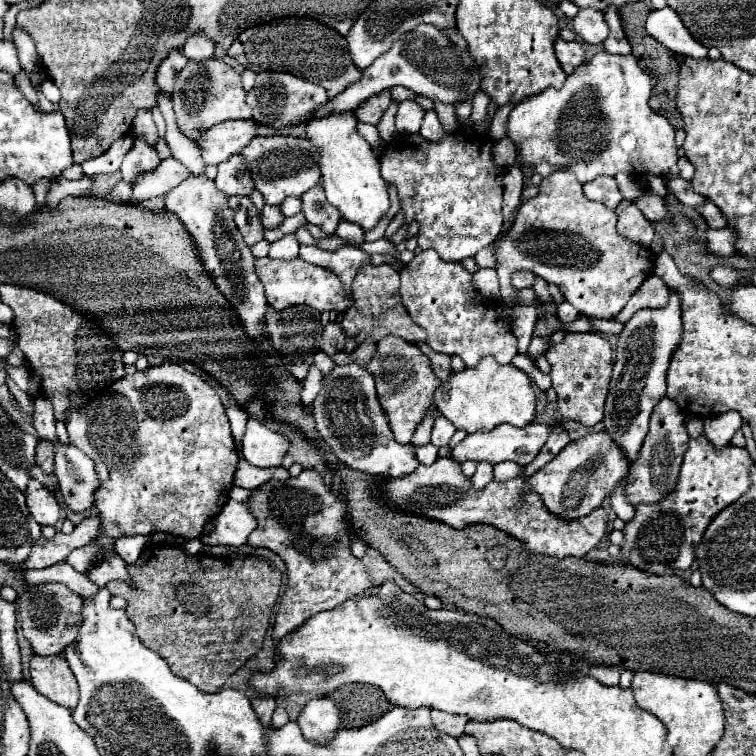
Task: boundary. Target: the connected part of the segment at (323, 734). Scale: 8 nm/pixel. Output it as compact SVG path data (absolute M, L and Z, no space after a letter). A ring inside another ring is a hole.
M318 698L306 704L302 714L298 716L298 724L308 742L326 744L342 728L342 718L330 698Z

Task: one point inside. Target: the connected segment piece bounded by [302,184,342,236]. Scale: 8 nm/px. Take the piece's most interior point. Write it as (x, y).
(316, 209)

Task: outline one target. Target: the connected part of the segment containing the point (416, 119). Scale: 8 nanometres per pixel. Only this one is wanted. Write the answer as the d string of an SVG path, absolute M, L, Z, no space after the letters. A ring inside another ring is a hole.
M406 100L398 106L396 130L402 134L418 134L422 118L424 118L424 110L414 100Z

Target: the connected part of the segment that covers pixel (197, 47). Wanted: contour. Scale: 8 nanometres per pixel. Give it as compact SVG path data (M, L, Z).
M196 34L196 36L188 38L188 42L182 48L182 54L188 60L194 60L194 62L202 64L216 54L216 46L212 46L212 40L208 40L204 34Z

